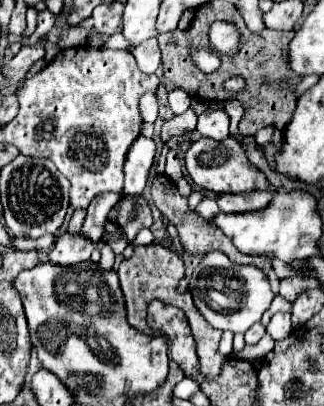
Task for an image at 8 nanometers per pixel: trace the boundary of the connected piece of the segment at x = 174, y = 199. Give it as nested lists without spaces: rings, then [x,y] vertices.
[[[157,175],[157,177],[153,179],[153,191],[151,191],[151,195],[153,195],[153,201],[155,201],[157,209],[161,211],[161,215],[163,215],[165,219],[169,219],[169,223],[175,225],[175,229],[179,231],[179,241],[181,241],[183,251],[185,251],[187,255],[205,255],[205,253],[217,249],[217,251],[225,253],[233,263],[239,263],[239,265],[255,265],[257,269],[261,269],[261,271],[267,275],[267,279],[269,279],[273,291],[275,291],[275,293],[279,291],[279,279],[275,277],[275,273],[273,273],[273,269],[271,269],[271,261],[269,261],[267,257],[259,257],[259,255],[243,255],[243,253],[239,253],[239,251],[231,245],[231,241],[223,235],[223,231],[221,231],[217,225],[205,221],[203,217],[199,217],[195,211],[189,209],[187,199],[179,195],[175,183],[173,183],[169,177]]]

